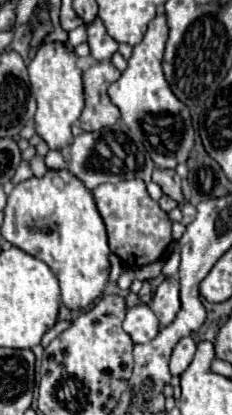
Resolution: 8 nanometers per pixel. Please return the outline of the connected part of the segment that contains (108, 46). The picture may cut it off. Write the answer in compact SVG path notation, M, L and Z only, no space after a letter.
M94 20L92 24L86 26L88 30L88 46L90 46L90 54L94 60L102 62L102 60L108 60L116 50L118 50L118 42L108 36L102 20Z

